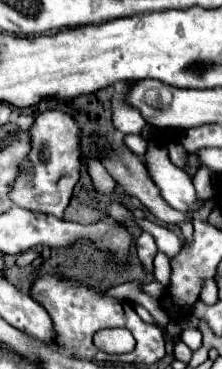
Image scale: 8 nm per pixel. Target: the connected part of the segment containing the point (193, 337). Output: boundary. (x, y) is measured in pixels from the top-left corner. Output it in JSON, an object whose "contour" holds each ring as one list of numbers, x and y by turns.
{"contour":[[184,329,180,338,192,351,202,346,203,336,198,329]]}

